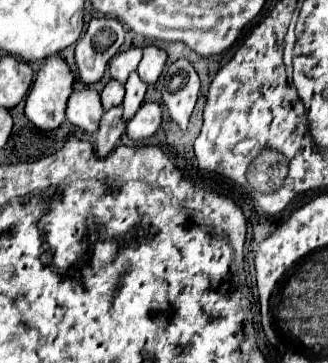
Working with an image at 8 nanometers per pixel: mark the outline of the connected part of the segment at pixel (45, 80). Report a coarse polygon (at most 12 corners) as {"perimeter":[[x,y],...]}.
{"perimeter":[[48,57],[26,97],[26,117],[60,127],[74,77]]}

